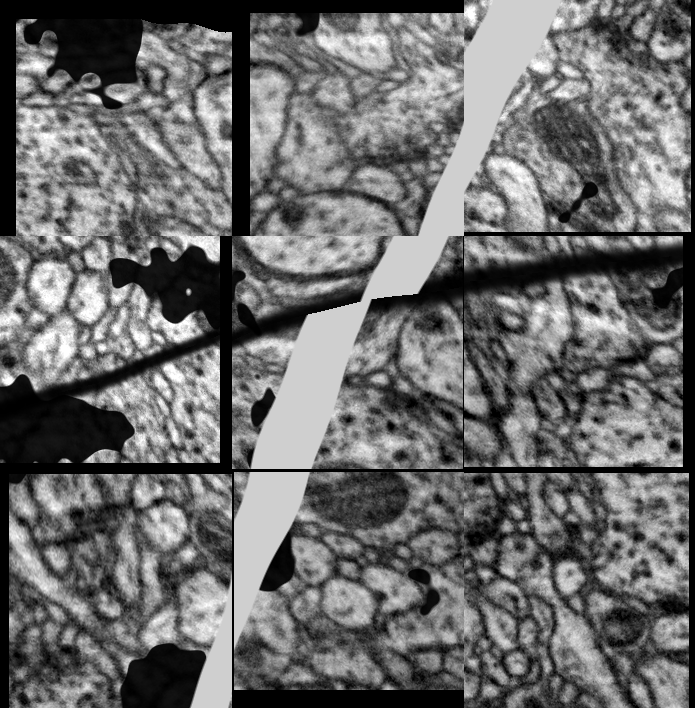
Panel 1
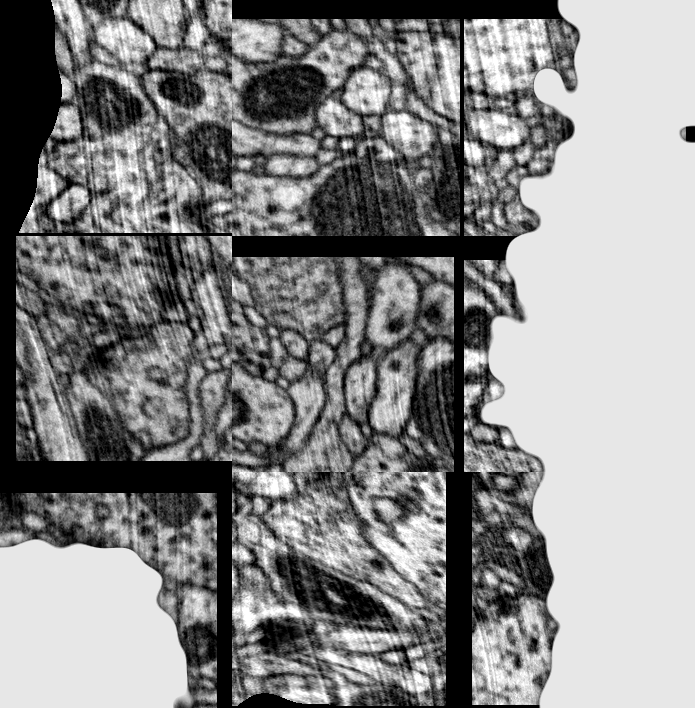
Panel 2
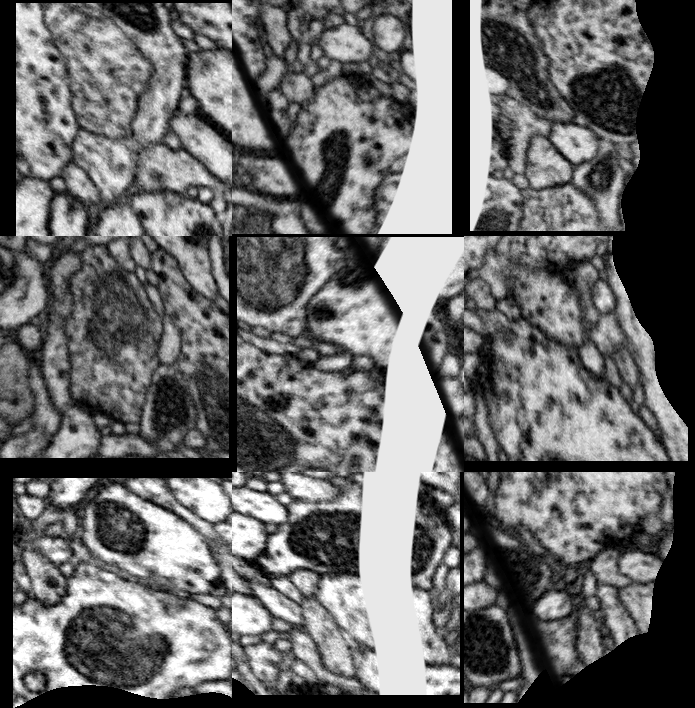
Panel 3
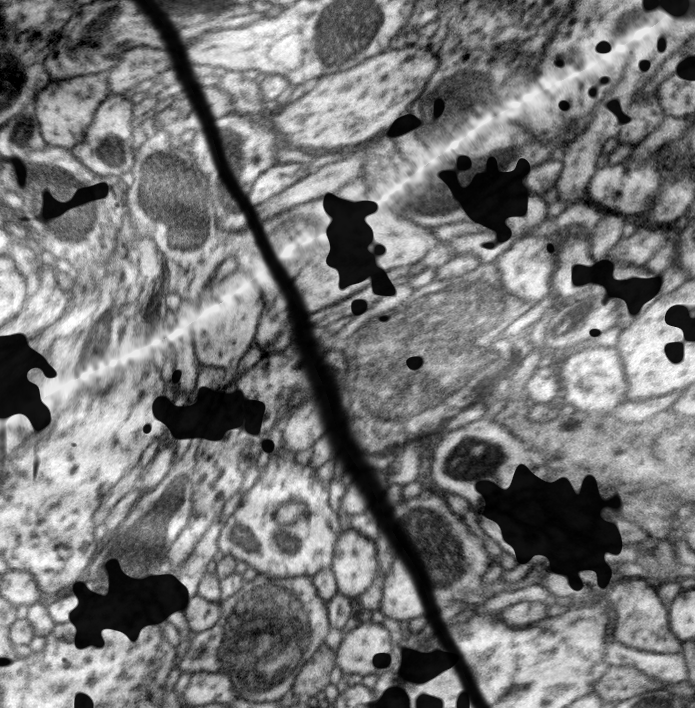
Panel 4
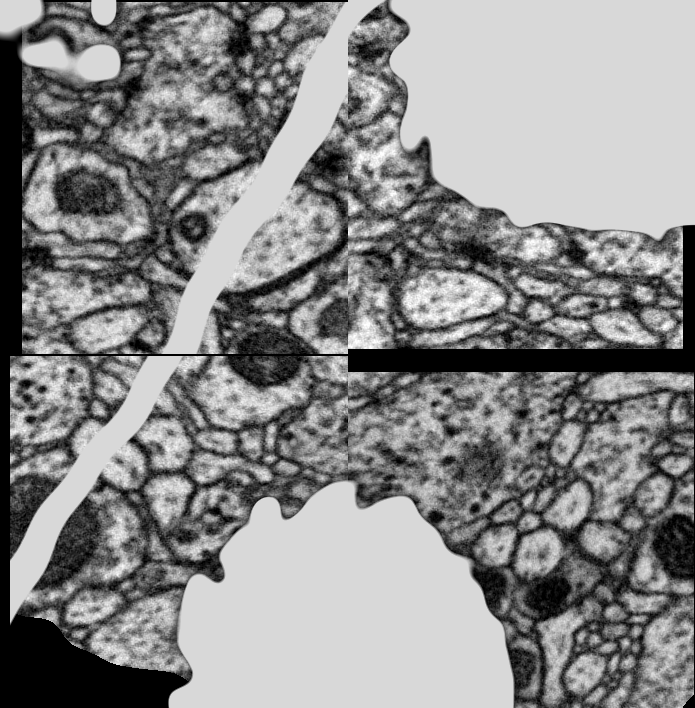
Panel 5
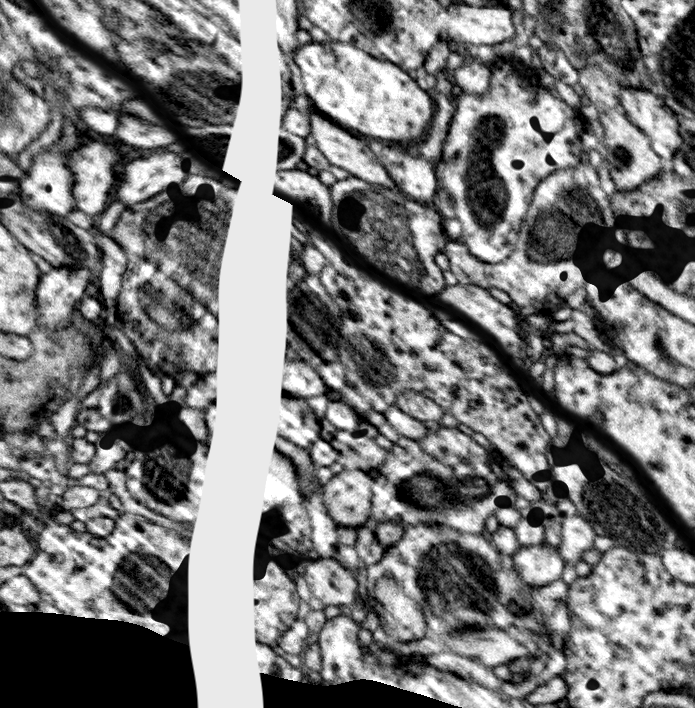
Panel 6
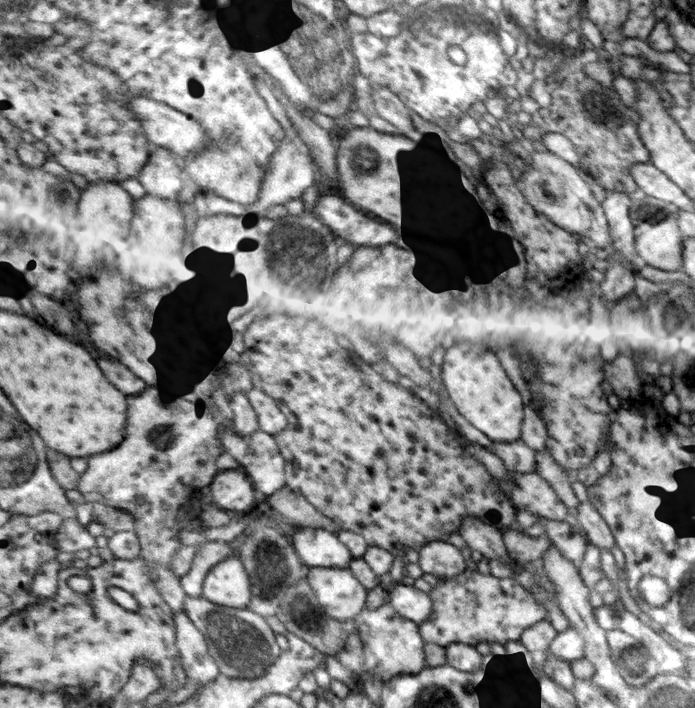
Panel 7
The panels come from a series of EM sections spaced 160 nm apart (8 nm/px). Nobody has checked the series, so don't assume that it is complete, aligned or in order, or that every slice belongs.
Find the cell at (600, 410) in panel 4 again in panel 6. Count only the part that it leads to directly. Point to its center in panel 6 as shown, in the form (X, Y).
(63, 293)

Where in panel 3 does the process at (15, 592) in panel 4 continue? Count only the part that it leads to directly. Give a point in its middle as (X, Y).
(644, 568)

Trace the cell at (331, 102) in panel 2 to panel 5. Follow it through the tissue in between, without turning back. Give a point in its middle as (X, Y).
(569, 509)

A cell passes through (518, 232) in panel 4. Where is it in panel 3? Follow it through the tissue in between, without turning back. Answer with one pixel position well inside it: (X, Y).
(79, 182)

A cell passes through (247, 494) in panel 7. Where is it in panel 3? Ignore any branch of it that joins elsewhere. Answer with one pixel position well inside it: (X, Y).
(78, 442)

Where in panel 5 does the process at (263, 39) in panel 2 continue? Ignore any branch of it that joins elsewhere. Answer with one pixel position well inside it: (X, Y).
(654, 494)

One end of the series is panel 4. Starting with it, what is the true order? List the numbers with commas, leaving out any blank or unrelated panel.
4, 6, 3, 2, 1, 5, 7

